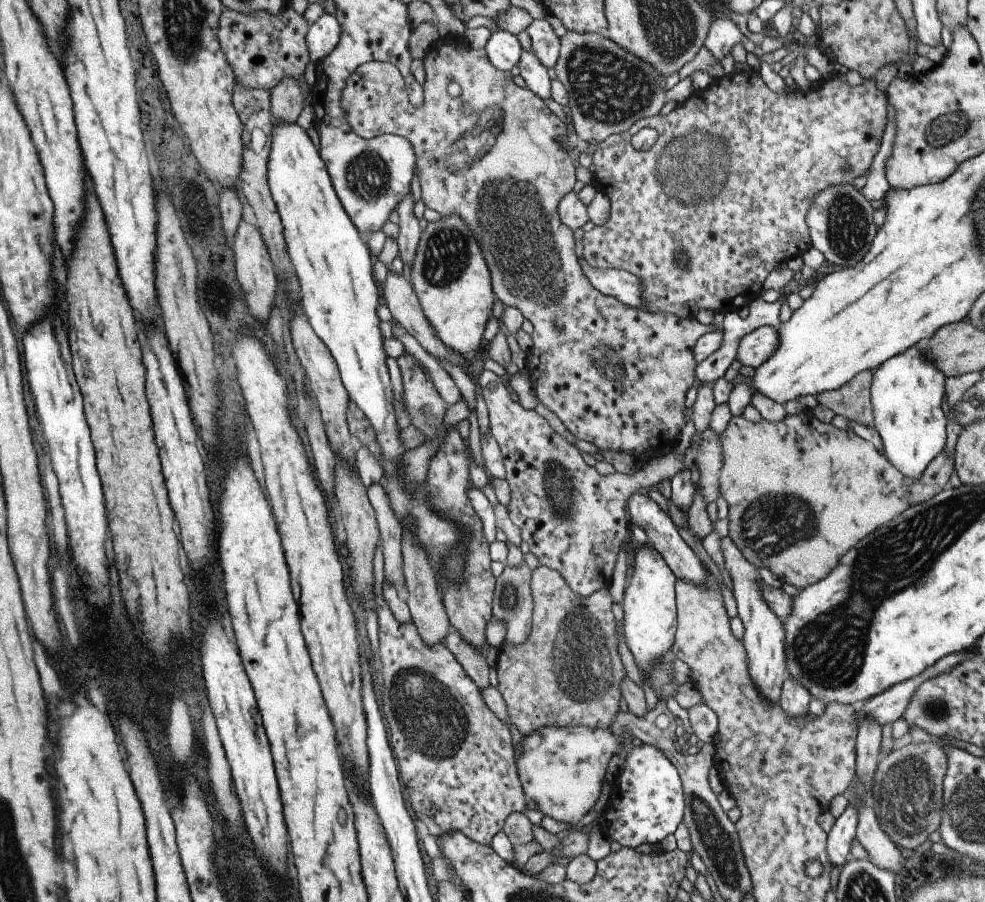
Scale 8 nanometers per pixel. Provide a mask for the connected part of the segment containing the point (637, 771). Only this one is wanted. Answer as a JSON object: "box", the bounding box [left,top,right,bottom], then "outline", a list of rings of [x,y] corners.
{"box":[604,743,685,849],"outline":[[[637,743],[623,760],[622,771],[616,781],[618,796],[604,813],[606,838],[615,840],[622,847],[636,849],[642,844],[655,845],[673,834],[683,822],[685,797],[677,769],[657,748]]]}

